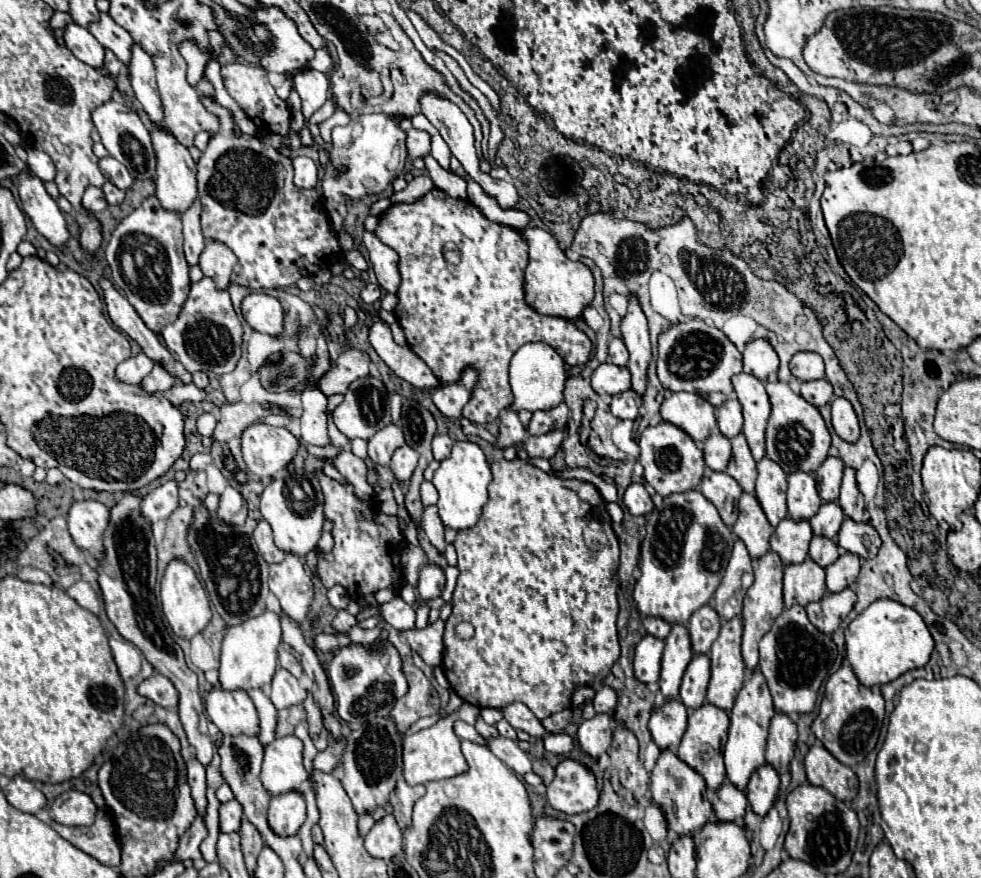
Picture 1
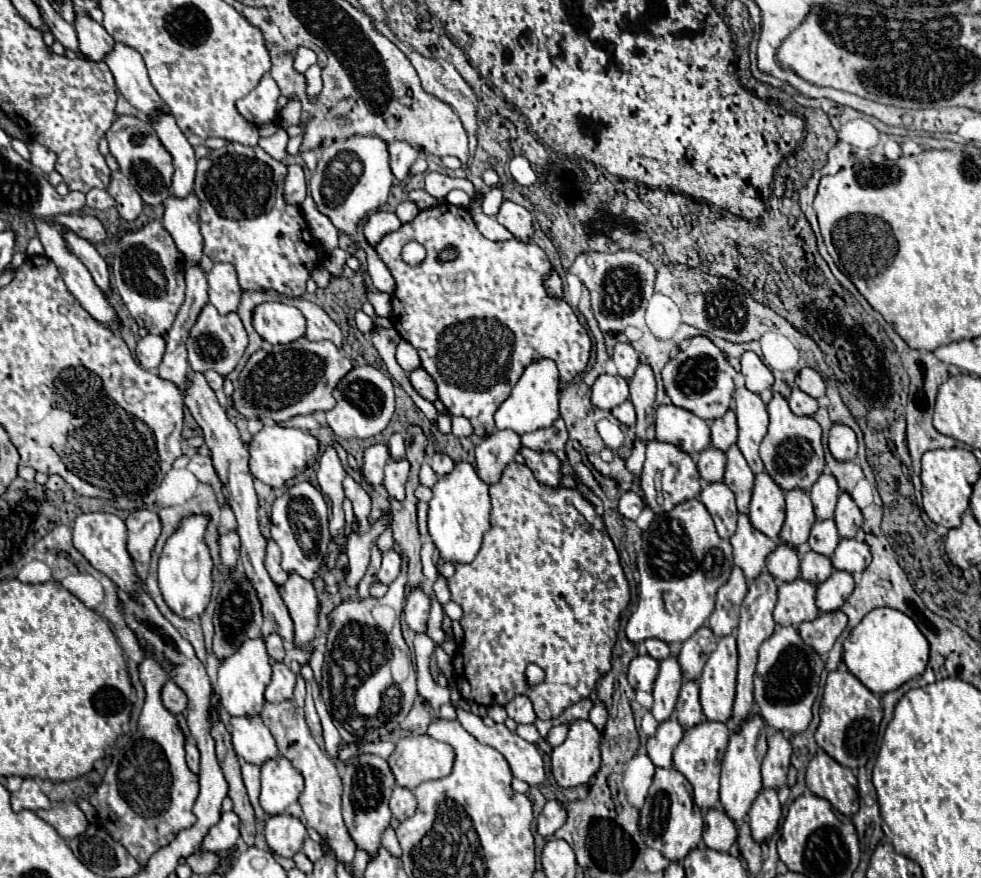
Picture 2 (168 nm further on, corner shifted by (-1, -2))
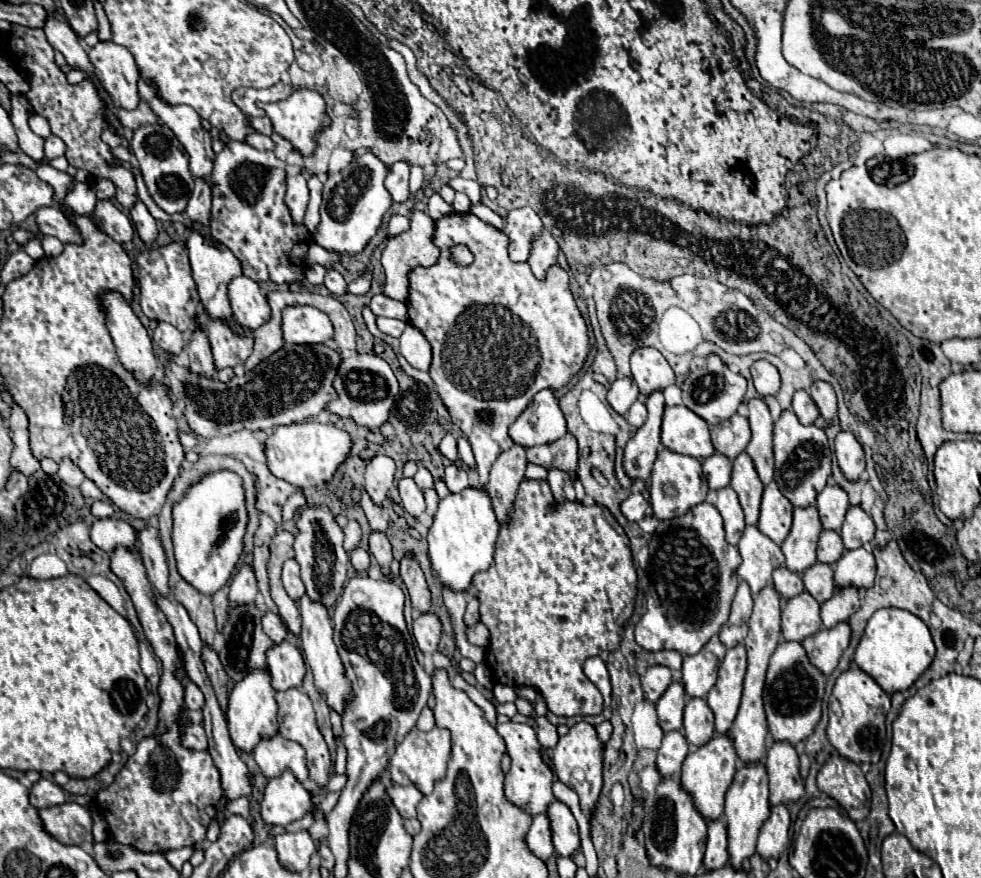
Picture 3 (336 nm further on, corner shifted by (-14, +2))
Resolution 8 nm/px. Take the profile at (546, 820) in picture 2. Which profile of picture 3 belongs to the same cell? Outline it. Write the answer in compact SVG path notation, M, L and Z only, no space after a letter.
M540 813L532 819L532 827L526 835L526 843L530 847L530 851L540 857L540 859L548 859L554 853L554 845L552 845L552 831L550 831L550 823L548 823L548 815Z

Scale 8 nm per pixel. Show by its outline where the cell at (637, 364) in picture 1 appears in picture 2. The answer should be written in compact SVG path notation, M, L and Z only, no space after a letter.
M641 361L641 365L637 367L633 379L629 381L629 389L631 389L629 401L633 403L637 411L637 425L635 425L633 441L641 441L647 445L649 443L647 429L655 421L655 377L647 361Z

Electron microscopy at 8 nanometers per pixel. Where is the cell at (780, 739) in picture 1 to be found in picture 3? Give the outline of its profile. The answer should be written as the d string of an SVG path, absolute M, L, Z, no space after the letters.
M774 743L766 755L770 779L770 805L798 801L804 795L804 781L798 771L798 753L790 743Z

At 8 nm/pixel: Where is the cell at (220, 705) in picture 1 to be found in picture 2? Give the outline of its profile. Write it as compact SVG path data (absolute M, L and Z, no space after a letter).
M233 717L231 727L235 753L243 761L261 767L267 759L277 759L281 755L275 737L265 727L261 717Z

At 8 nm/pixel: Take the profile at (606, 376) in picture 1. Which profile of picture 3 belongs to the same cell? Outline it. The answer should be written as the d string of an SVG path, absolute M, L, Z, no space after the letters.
M618 377L618 379L610 385L606 399L608 399L610 407L612 407L616 413L624 415L624 413L630 409L630 405L638 399L638 395L640 395L640 391L638 391L636 383L634 383L630 377Z

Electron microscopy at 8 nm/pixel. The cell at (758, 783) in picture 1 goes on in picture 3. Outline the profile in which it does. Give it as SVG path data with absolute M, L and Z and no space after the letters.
M774 805L772 815L764 821L758 837L758 853L764 859L778 859L788 843L790 813L786 805Z

